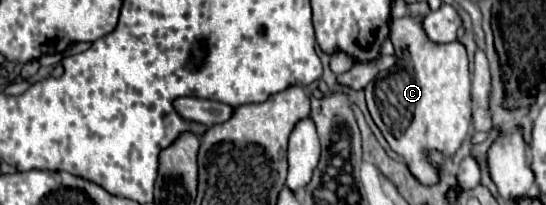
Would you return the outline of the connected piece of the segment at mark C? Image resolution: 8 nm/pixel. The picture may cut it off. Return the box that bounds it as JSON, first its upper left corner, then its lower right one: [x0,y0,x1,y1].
[364,16,472,184]

